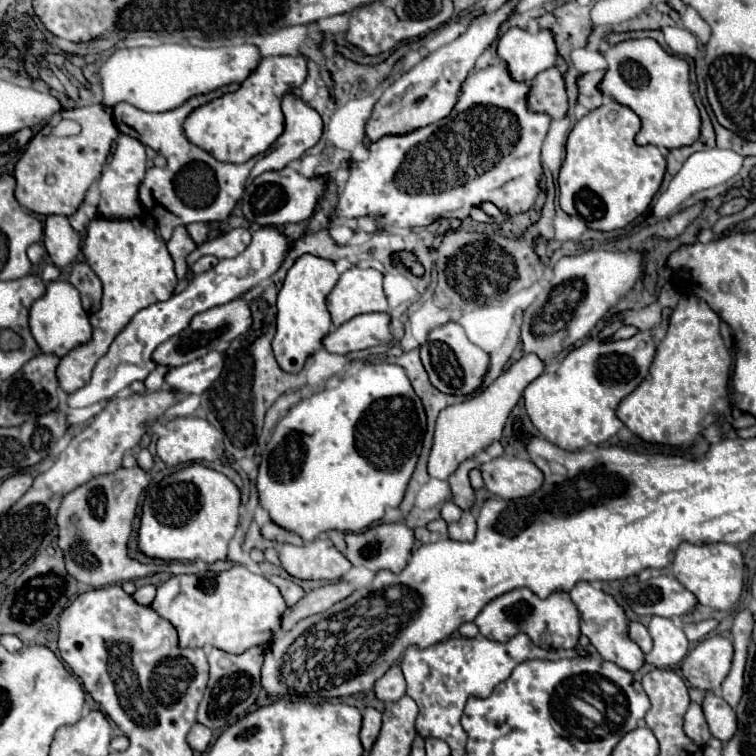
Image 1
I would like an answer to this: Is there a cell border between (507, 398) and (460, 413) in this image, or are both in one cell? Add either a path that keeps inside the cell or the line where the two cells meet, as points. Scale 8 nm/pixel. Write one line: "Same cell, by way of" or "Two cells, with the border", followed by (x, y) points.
Same cell, by way of (484, 410)

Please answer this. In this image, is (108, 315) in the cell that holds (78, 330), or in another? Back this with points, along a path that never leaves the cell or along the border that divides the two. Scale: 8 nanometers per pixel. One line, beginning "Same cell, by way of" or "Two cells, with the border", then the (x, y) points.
Two cells, with the border (60, 357), (68, 354), (72, 347), (77, 347), (80, 343), (88, 342), (88, 339), (91, 339), (90, 317)

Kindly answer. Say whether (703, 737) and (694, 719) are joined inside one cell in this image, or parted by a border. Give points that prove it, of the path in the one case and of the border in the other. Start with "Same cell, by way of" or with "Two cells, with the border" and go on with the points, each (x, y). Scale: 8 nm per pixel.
Same cell, by way of (697, 731)

